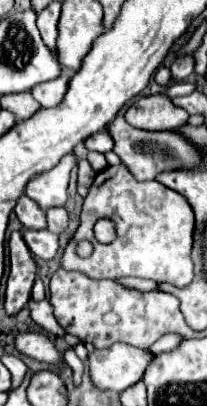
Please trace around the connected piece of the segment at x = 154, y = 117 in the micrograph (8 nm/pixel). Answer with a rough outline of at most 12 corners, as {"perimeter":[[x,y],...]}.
{"perimeter":[[168,95],[138,99],[126,121],[140,129],[178,129],[188,113]]}

